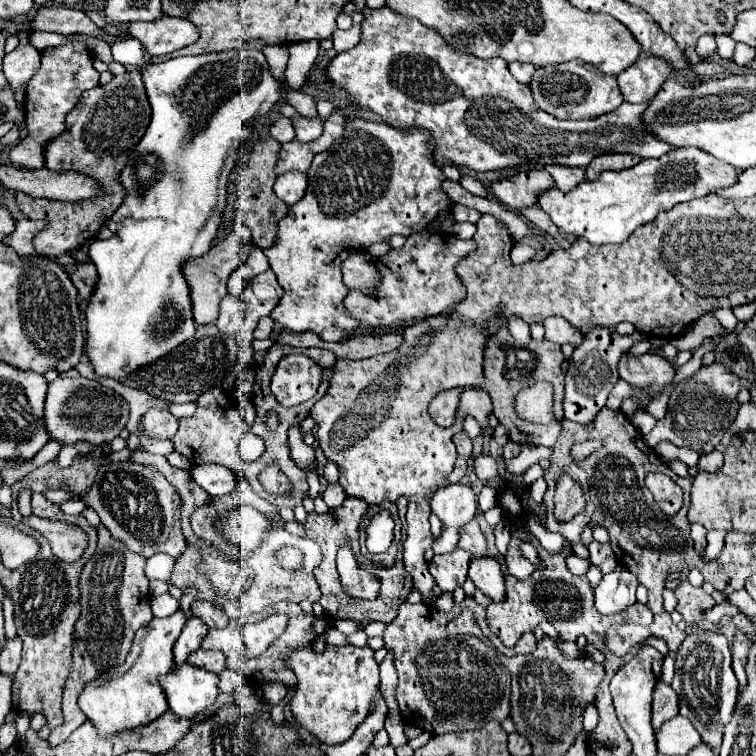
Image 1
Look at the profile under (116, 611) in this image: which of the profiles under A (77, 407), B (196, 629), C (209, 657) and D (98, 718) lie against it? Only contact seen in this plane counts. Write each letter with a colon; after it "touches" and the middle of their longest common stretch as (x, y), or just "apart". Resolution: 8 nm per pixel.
A: apart
B: apart
C: apart
D: touches (78, 704)

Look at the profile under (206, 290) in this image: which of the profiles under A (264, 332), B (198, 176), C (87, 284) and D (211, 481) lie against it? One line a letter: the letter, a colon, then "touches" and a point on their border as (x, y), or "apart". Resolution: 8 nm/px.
A: apart
B: touches (190, 284)
C: apart
D: apart

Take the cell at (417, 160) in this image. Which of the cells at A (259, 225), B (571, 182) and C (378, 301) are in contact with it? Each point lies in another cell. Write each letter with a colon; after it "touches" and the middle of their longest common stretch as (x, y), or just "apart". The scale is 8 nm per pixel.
A: touches (276, 229)
B: apart
C: touches (350, 312)

